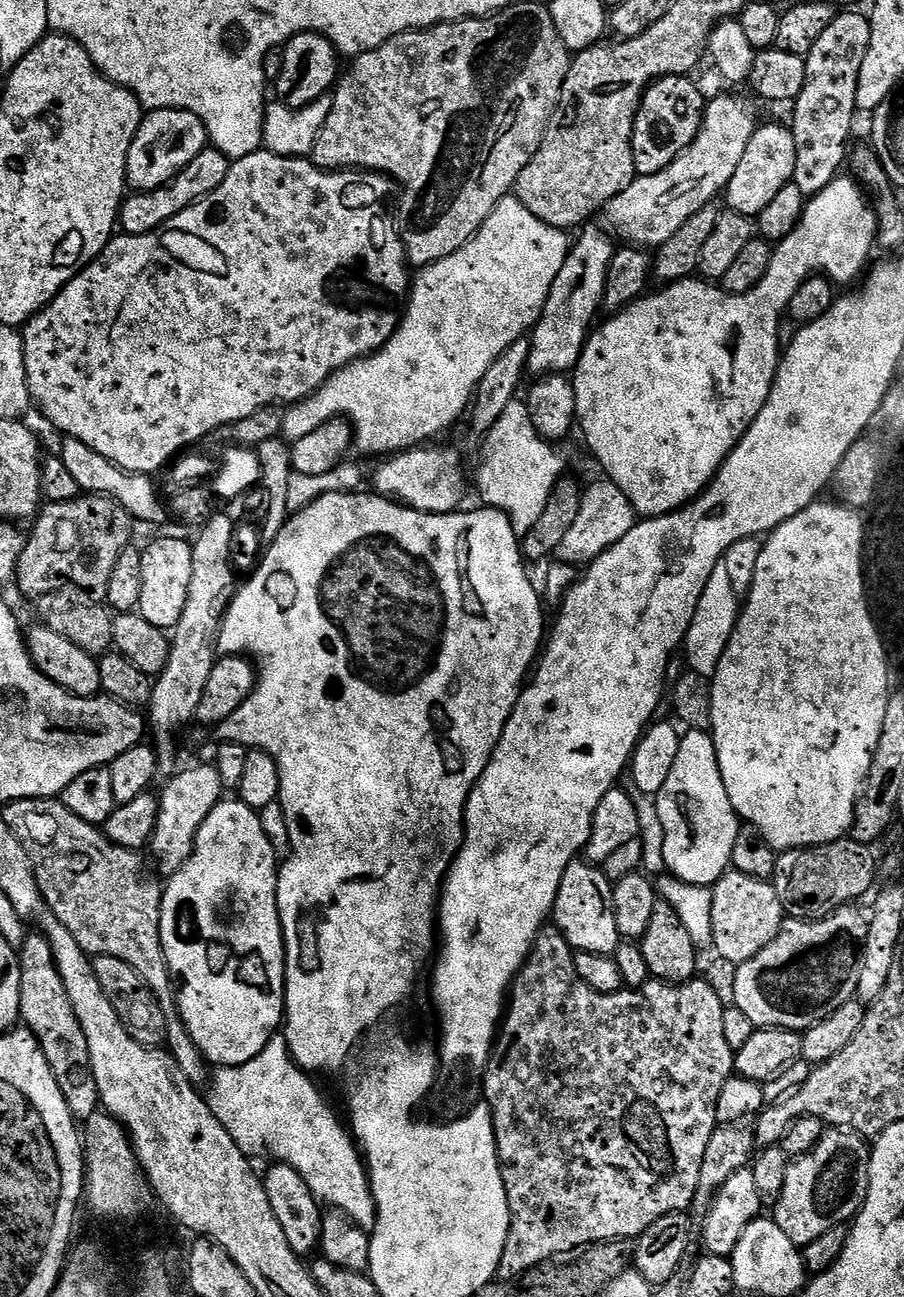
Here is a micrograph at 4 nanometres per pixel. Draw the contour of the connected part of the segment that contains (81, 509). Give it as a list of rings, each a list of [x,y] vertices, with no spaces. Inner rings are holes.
[[[81,494],[61,504],[45,503],[32,526],[32,536],[30,532],[14,577],[21,590],[39,598],[71,586],[93,592],[97,601],[107,601],[110,570],[114,570],[118,554],[133,543],[132,515],[108,496]]]

